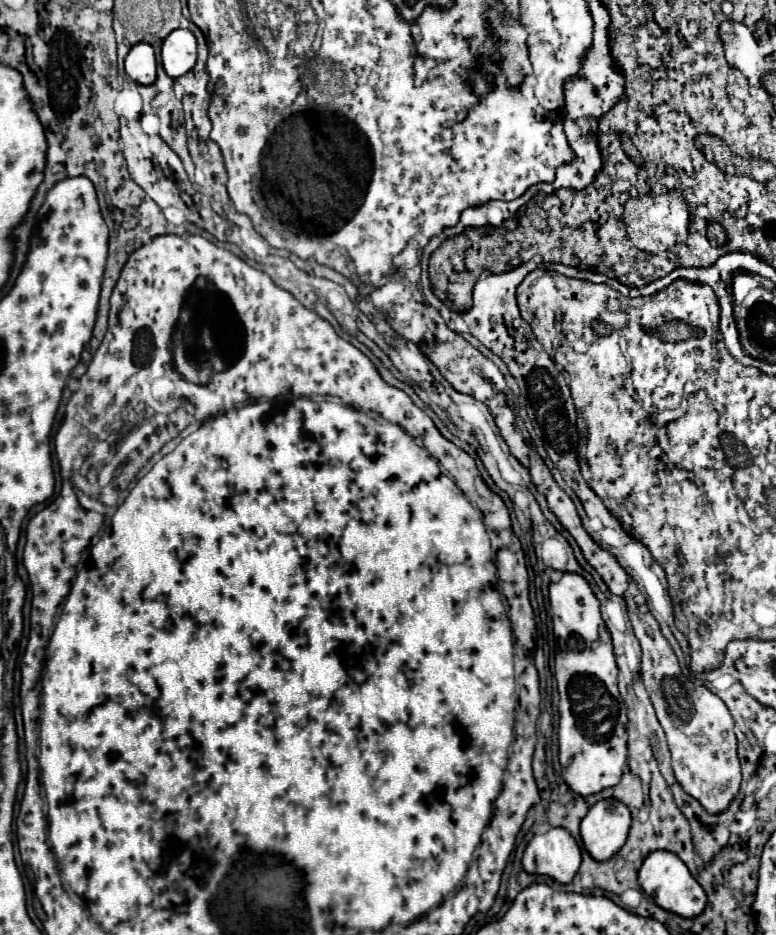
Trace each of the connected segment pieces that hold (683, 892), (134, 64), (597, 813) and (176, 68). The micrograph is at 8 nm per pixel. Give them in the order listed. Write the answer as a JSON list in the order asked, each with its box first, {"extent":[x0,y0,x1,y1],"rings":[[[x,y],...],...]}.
[{"extent":[638,851,706,917],"rings":[[[652,851],[644,859],[644,863],[638,871],[638,881],[640,881],[642,891],[650,899],[654,899],[654,903],[658,907],[672,911],[680,917],[696,917],[706,907],[706,893],[704,893],[702,885],[692,877],[692,873],[684,865],[684,861],[672,851]]]},{"extent":[126,43,156,85],"rings":[[[136,43],[126,55],[126,73],[140,85],[150,85],[156,79],[156,57],[150,43]]]},{"extent":[580,799,630,861],"rings":[[[602,799],[590,807],[580,823],[584,847],[596,861],[610,859],[626,841],[630,811],[622,801]]]},{"extent":[162,29,196,79],"rings":[[[188,29],[172,31],[162,45],[162,67],[176,79],[188,73],[196,63],[196,37]]]}]

